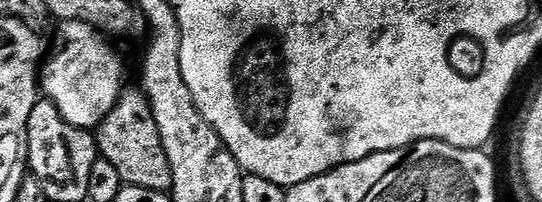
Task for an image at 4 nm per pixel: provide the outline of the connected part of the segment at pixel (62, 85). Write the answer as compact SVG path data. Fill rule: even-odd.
M63 20L56 26L53 49L50 52L48 49L39 68L40 91L44 99L51 101L59 110L62 118L71 122L71 126L96 130L121 97L121 60L105 41L108 39L90 24Z

